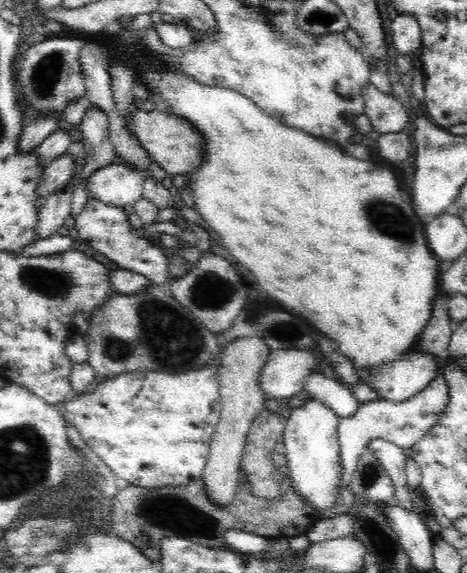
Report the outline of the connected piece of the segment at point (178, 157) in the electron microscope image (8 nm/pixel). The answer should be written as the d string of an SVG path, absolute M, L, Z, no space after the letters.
M138 109L129 117L129 128L151 156L153 162L158 163L168 175L187 174L190 170L204 164L205 137L188 120L168 113L166 110L143 111Z

